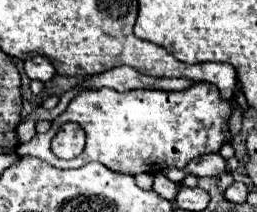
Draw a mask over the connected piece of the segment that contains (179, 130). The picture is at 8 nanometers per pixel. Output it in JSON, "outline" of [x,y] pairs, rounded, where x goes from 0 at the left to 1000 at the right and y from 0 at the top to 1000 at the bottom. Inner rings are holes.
{"outline":[[[759,396],[759,415],[728,415],[728,434],[634,434],[634,425],[518,425],[518,434],[455,434],[432,415],[385,415],[385,425],[323,425],[307,434],[261,500],[245,538],[230,538],[198,604],[167,632],[136,632],[113,670],[74,679],[66,726],[74,736],[136,736],[175,764],[191,764],[214,792],[307,792],[339,764],[393,764],[440,811],[502,821],[525,830],[541,811],[572,821],[611,821],[634,811],[642,792],[720,792],[759,736],[790,736],[805,717],[852,717],[868,689],[868,594],[883,557],[899,547],[899,481],[868,481],[852,453],[852,425],[829,396]],[[253,575],[300,575],[331,632],[339,632],[339,679],[331,717],[315,717],[284,755],[237,755],[198,717],[198,651],[222,632],[222,613]]]}

